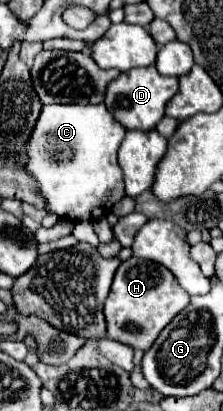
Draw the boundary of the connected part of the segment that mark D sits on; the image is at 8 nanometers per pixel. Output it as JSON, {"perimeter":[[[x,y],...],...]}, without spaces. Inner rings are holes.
{"perimeter":[[[156,66],[150,68],[134,68],[128,72],[122,72],[114,82],[106,86],[106,108],[122,122],[126,130],[154,130],[154,126],[164,116],[164,108],[170,102],[170,98],[178,92],[178,78],[162,76]]]}

